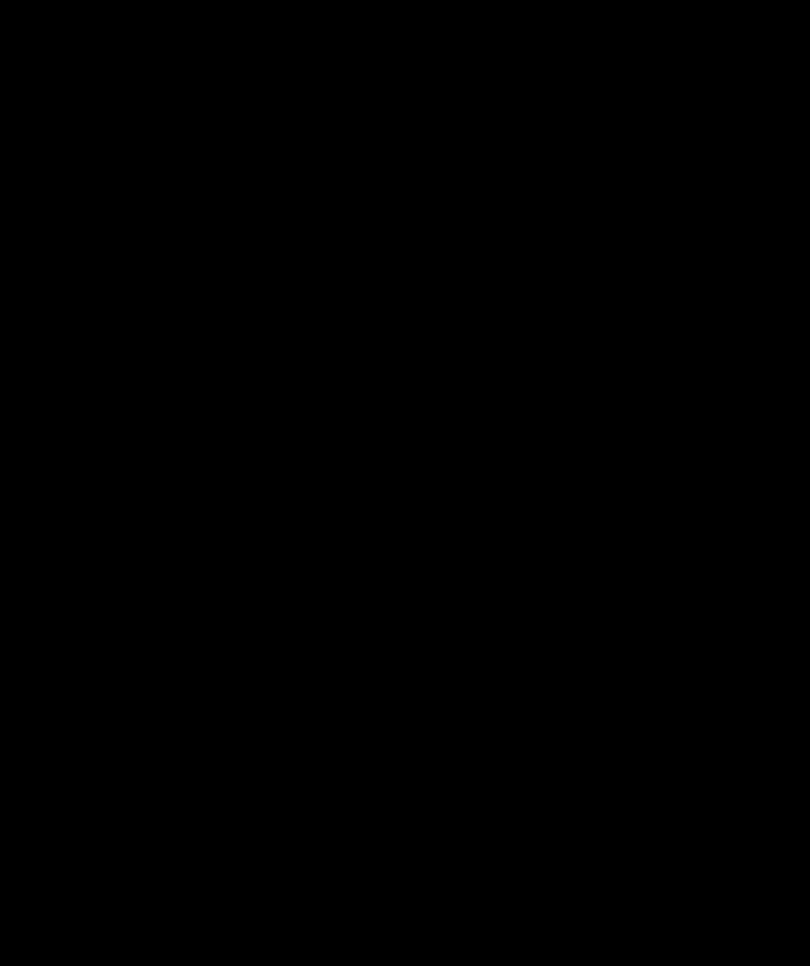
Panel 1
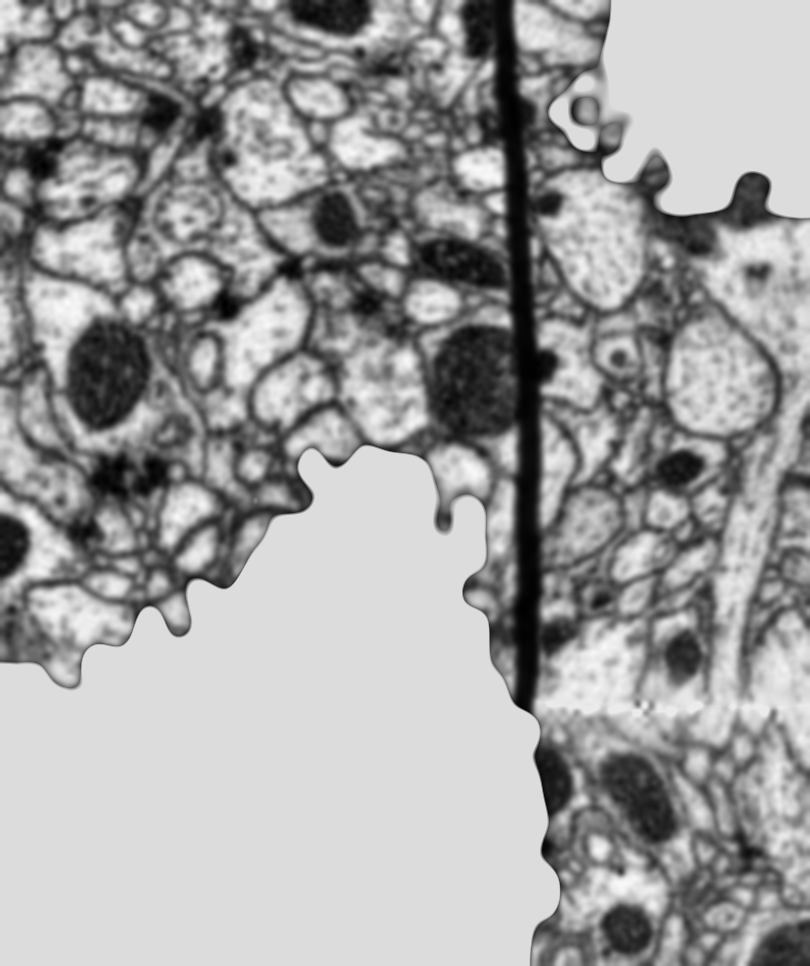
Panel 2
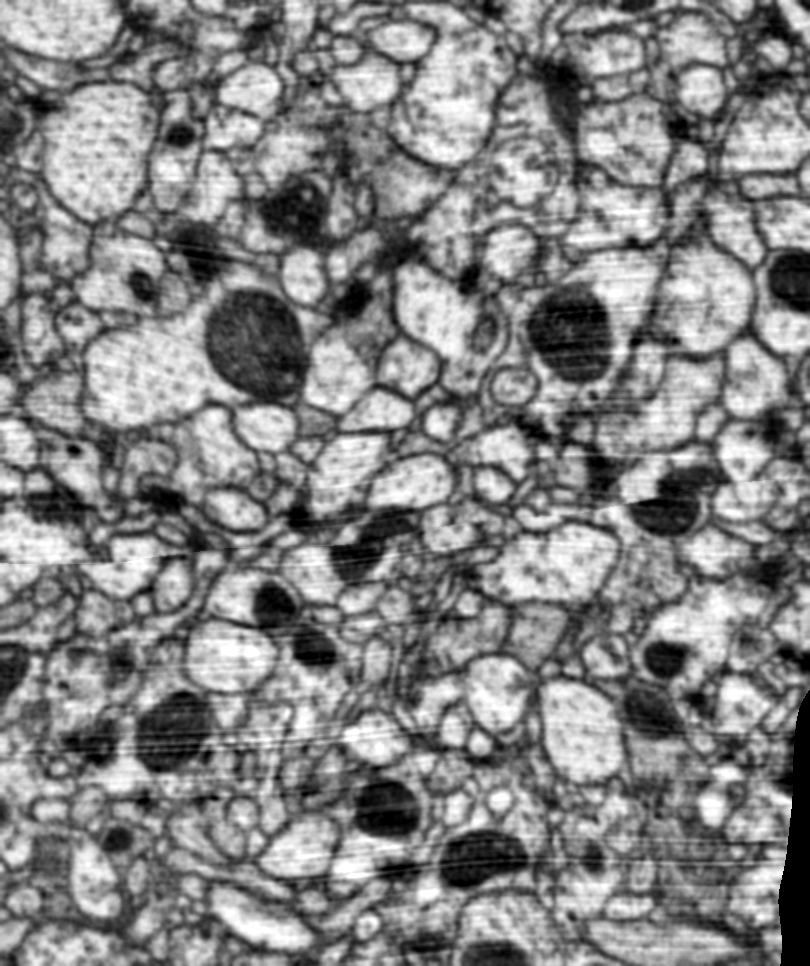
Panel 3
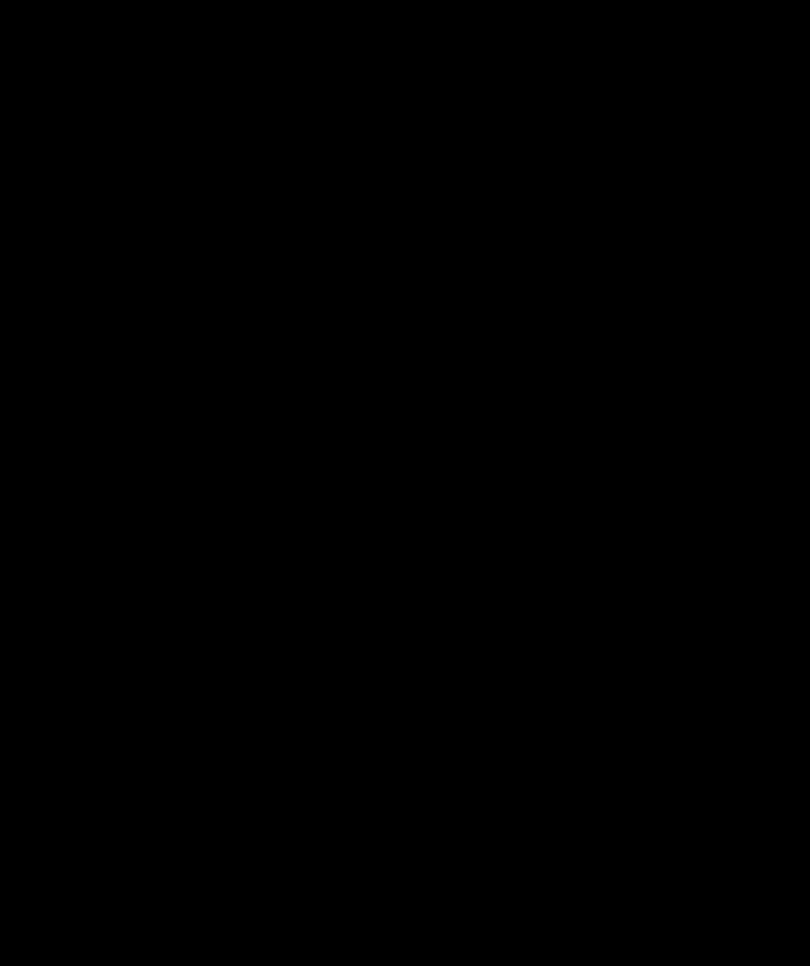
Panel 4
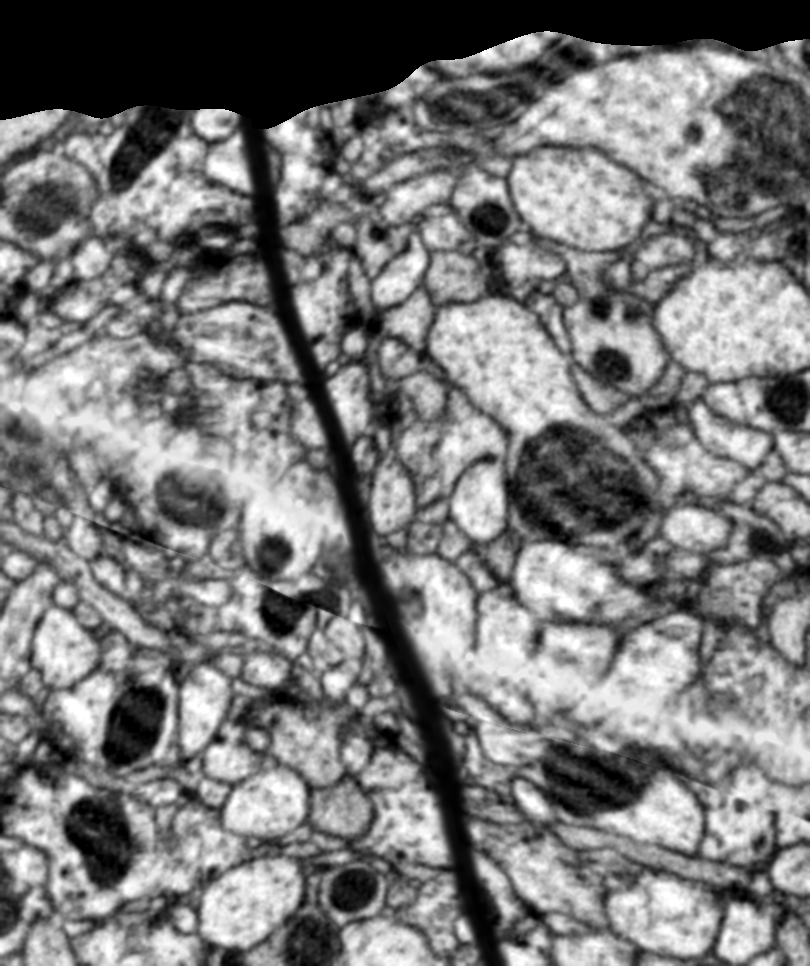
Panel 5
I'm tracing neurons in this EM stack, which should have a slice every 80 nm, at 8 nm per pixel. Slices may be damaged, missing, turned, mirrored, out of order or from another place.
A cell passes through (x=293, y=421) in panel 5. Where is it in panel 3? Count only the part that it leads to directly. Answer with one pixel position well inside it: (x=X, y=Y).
(x=94, y=616)

